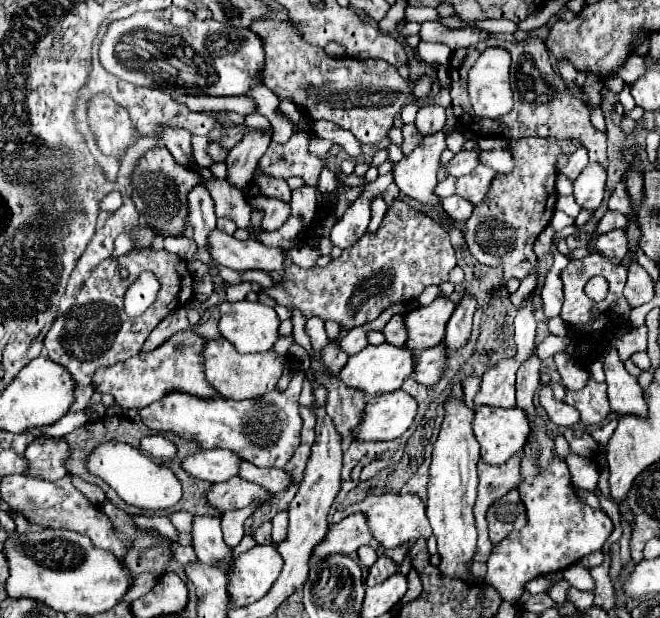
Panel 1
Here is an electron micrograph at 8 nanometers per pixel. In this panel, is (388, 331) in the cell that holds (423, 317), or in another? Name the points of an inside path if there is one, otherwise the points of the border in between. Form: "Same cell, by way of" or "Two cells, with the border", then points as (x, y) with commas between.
Two cells, with the border (405, 345), (406, 340), (409, 336), (407, 329), (405, 329), (405, 315), (408, 315), (409, 311)

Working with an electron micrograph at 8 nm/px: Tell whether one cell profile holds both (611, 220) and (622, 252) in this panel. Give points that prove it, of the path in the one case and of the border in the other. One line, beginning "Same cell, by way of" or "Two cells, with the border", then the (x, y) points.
Two cells, with the border (595, 236), (603, 234), (604, 232), (611, 232), (612, 230), (625, 229)

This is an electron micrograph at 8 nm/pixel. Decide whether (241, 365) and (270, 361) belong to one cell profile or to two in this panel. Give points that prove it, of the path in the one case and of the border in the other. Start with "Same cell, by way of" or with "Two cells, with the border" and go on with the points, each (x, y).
Same cell, by way of (256, 371)

